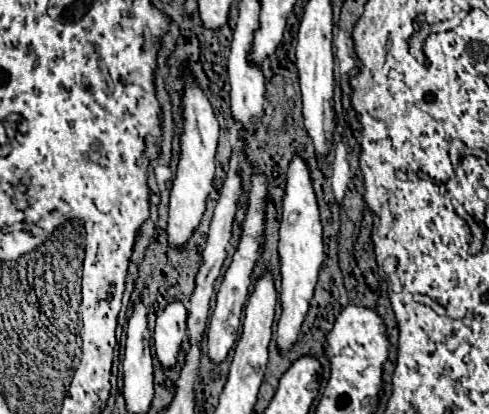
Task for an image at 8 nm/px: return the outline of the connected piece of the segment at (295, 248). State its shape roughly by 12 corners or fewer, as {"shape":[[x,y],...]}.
{"shape":[[301,154],[287,170],[279,226],[287,352],[323,264],[323,230]]}

